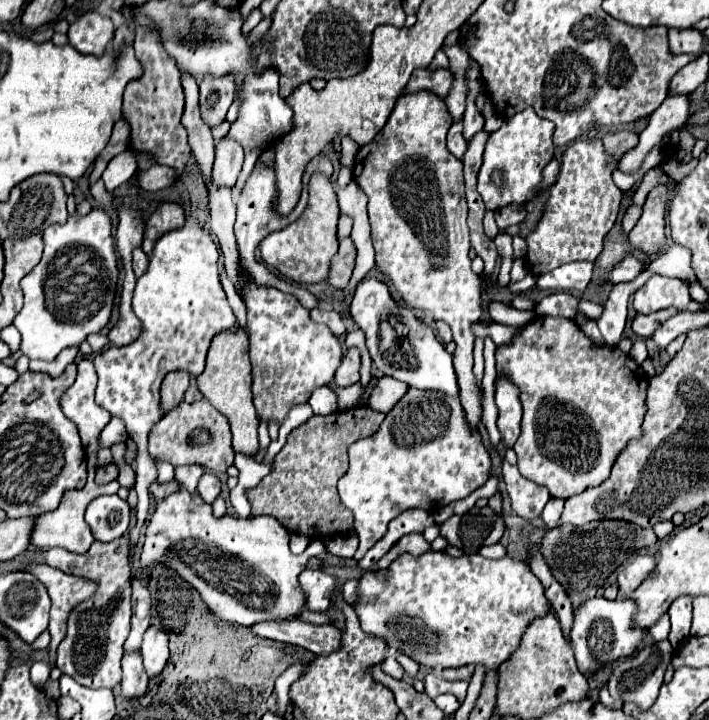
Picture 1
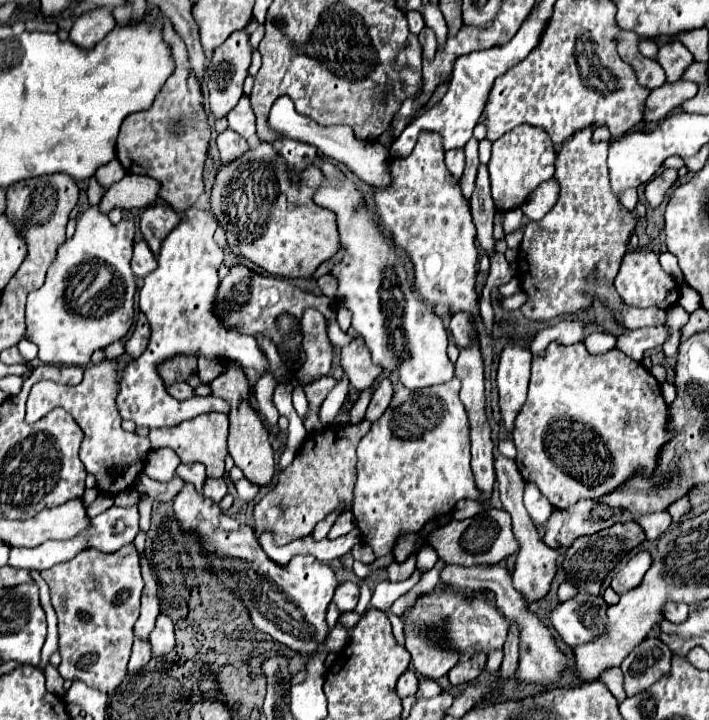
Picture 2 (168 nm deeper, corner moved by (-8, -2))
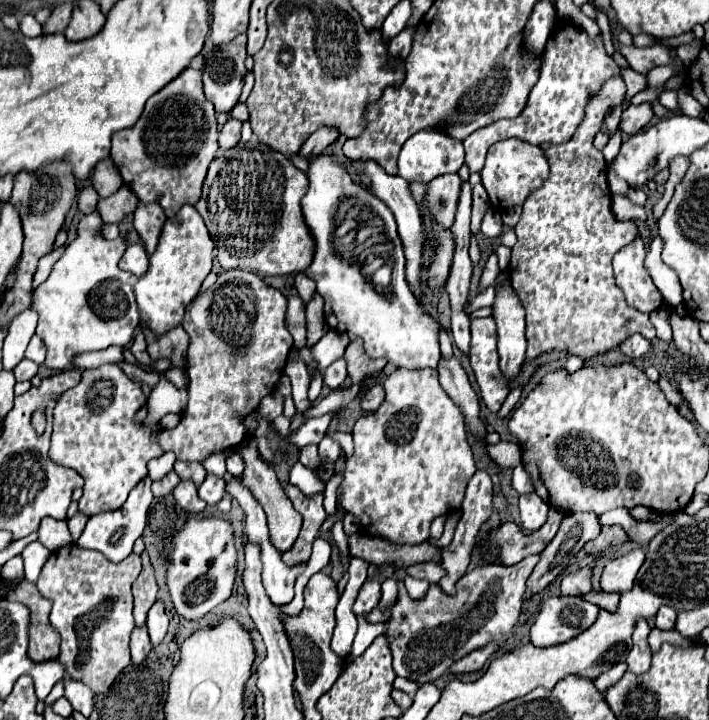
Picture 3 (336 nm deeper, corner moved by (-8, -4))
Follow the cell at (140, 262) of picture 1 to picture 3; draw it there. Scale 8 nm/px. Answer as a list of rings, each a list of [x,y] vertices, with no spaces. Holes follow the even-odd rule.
[[[129,245],[125,255],[121,257],[119,267],[133,273],[135,277],[141,277],[149,269],[149,257],[147,257],[145,247],[143,245]]]

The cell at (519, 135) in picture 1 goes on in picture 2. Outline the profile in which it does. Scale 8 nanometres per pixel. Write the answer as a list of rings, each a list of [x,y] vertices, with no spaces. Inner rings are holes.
[[[519,125],[493,143],[489,175],[491,175],[491,195],[499,211],[509,211],[521,207],[523,201],[547,179],[553,177],[555,169],[555,147],[543,129],[531,125]]]

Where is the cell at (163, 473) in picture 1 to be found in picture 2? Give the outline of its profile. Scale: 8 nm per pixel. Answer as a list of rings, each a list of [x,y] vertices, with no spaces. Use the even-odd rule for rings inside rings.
[[[157,449],[147,455],[143,473],[157,481],[171,481],[179,463],[181,461],[173,449]]]

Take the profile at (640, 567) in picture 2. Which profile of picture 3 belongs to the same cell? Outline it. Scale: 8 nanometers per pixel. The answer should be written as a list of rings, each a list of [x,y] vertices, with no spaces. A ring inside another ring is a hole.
[[[639,547],[621,557],[611,559],[601,575],[601,589],[615,593],[629,591],[635,583],[637,571],[643,565],[643,561],[645,561],[645,551]]]

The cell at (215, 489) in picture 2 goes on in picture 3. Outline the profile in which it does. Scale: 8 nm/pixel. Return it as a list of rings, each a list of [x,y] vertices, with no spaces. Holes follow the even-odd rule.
[[[209,473],[199,487],[199,497],[207,505],[217,505],[223,495],[225,495],[225,481],[221,477],[215,477],[215,475]]]

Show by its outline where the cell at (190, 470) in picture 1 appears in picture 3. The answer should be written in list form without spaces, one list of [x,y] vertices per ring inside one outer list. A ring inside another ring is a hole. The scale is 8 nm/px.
[[[175,461],[175,473],[181,477],[181,479],[191,479],[197,487],[203,483],[207,471],[203,469],[201,463],[193,461],[193,463],[185,463],[185,461]]]

